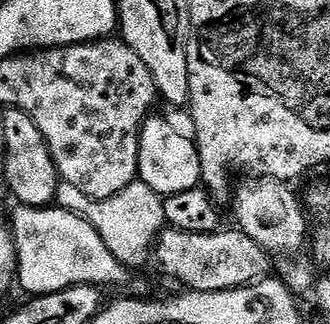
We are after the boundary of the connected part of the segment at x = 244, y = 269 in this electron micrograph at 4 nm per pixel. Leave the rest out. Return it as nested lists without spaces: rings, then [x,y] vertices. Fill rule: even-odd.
[[[220,228],[213,234],[190,234],[181,230],[164,229],[159,235],[159,241],[153,247],[153,258],[159,266],[171,278],[176,278],[180,282],[180,287],[187,290],[200,290],[201,292],[221,292],[229,288],[241,288],[250,282],[257,282],[261,278],[268,277],[273,270],[273,259],[267,254],[257,240],[251,240],[245,236],[238,228],[226,230]]]

